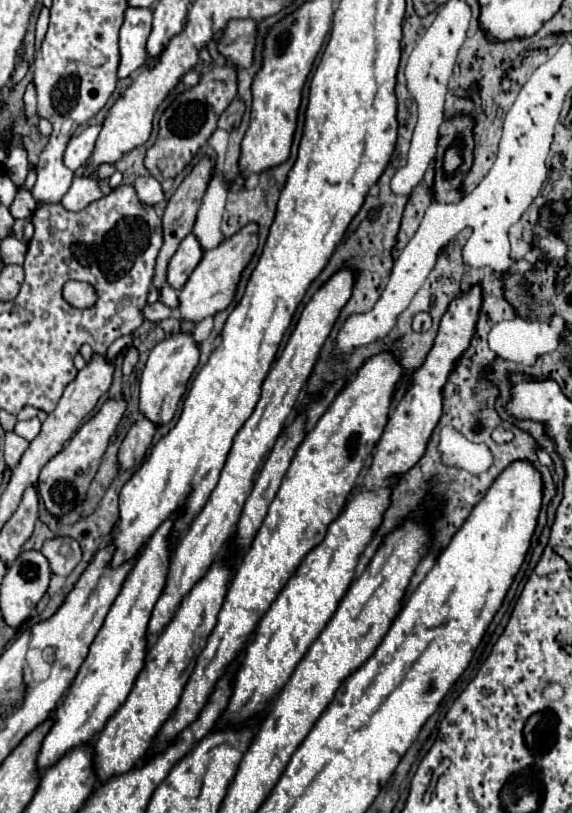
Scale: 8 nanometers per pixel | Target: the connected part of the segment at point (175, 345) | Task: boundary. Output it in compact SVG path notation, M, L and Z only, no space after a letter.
M180 331L156 343L156 347L150 351L150 357L140 377L140 411L150 421L154 421L156 425L162 425L174 417L178 403L186 393L186 385L198 365L198 359L200 359L200 349L192 333Z

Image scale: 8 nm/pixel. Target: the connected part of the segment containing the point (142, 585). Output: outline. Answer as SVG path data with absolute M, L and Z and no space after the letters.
M166 519L166 523L158 527L158 531L150 537L146 547L142 549L140 559L136 561L134 569L124 581L122 591L116 597L110 613L106 615L102 629L98 631L94 643L90 645L90 653L82 663L74 683L70 685L68 695L56 707L54 711L56 723L46 735L42 751L38 755L40 769L54 765L72 747L92 741L98 735L98 731L104 729L106 721L114 715L114 711L126 701L130 687L134 687L134 679L138 677L138 671L142 671L142 663L146 659L150 615L154 603L160 599L166 587L166 577L172 557L172 551L166 551L166 535L170 535L170 527L174 527L174 519Z

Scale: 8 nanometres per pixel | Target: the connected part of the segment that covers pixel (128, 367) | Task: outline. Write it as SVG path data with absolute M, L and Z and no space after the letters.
M132 347L132 349L126 349L124 353L124 365L122 365L122 373L124 377L128 377L132 371L134 371L134 365L138 361L138 351Z

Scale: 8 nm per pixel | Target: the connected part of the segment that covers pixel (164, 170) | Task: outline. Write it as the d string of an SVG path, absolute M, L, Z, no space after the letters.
M232 63L214 65L212 71L202 75L202 79L196 87L178 95L174 99L174 103L162 113L158 139L146 151L146 159L144 159L144 165L154 179L164 181L164 179L176 177L192 161L192 157L198 153L198 149L208 141L208 137L216 129L218 117L224 113L224 109L230 105L230 101L238 95L236 71L238 69Z

